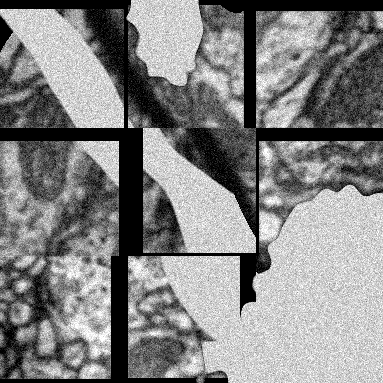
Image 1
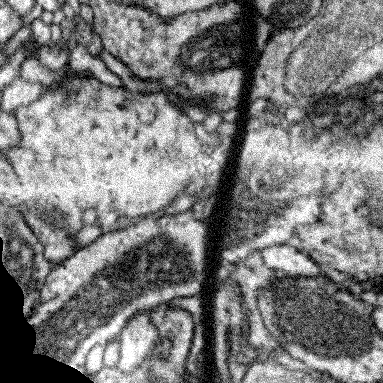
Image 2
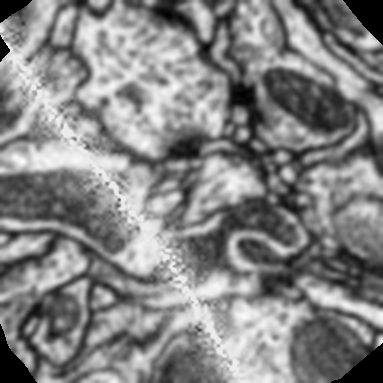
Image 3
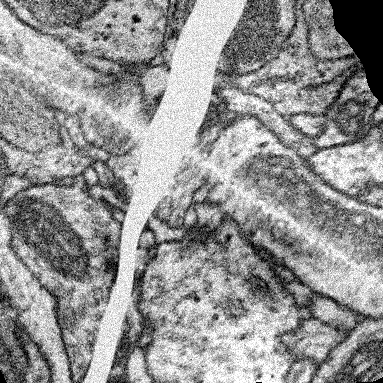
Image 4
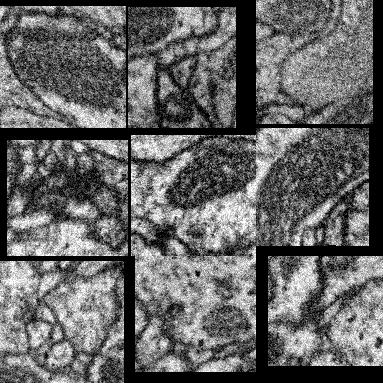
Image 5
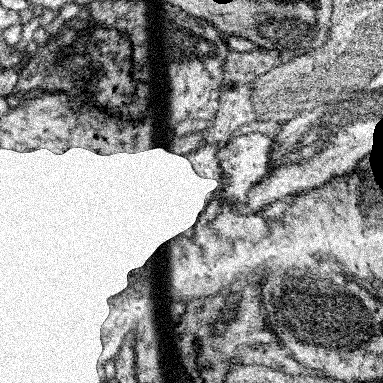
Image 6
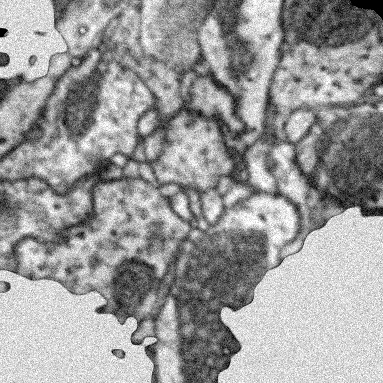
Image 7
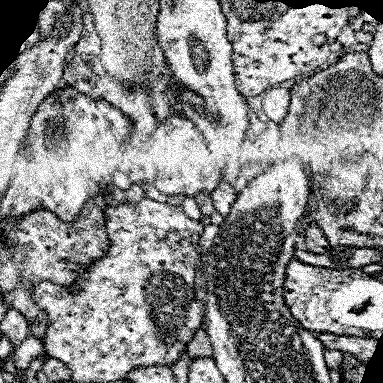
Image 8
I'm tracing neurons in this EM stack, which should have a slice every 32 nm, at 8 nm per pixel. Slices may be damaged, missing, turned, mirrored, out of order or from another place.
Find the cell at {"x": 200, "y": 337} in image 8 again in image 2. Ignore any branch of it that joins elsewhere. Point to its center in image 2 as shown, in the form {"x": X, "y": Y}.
{"x": 106, "y": 217}

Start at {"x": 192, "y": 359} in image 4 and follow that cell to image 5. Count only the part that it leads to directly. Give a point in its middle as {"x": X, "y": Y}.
{"x": 229, "y": 283}

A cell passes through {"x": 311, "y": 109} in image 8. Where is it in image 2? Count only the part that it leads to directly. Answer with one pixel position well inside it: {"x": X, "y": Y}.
{"x": 323, "y": 326}

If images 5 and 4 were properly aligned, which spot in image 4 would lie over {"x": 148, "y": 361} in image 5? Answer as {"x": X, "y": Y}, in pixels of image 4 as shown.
{"x": 333, "y": 335}

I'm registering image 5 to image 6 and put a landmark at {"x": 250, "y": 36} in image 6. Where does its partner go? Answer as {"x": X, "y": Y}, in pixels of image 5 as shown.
{"x": 264, "y": 20}

